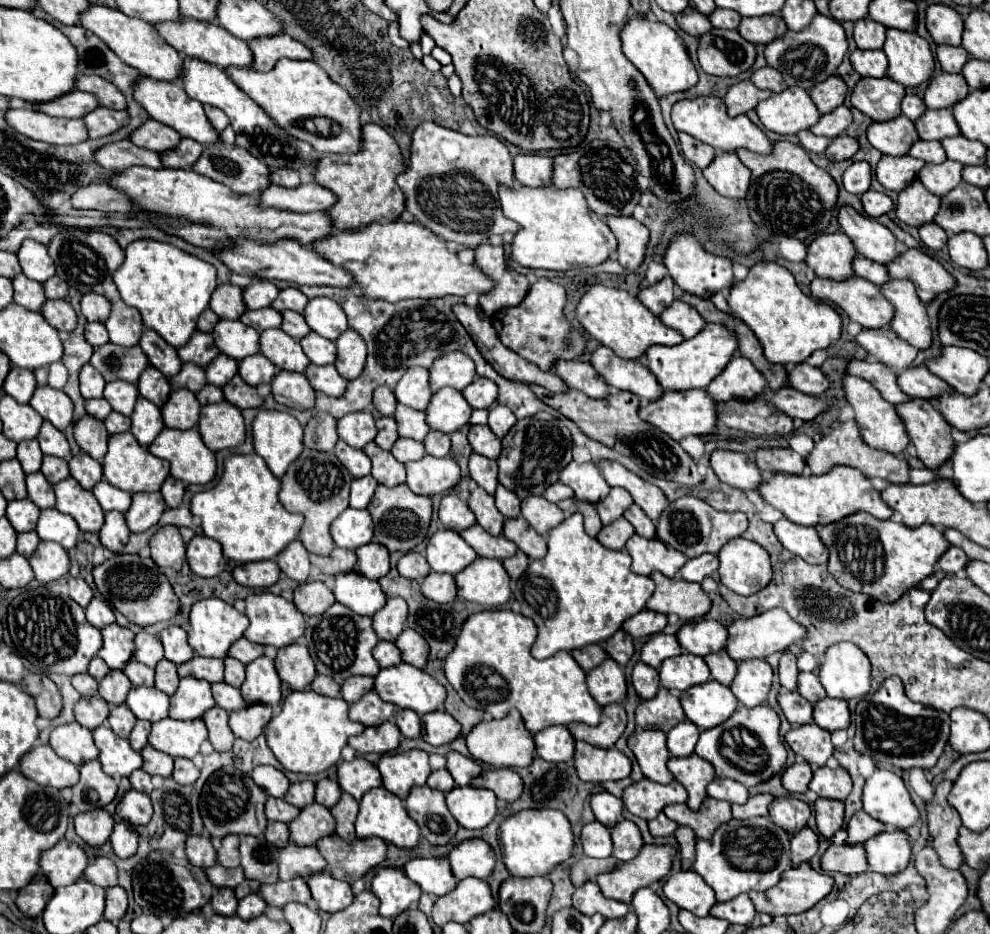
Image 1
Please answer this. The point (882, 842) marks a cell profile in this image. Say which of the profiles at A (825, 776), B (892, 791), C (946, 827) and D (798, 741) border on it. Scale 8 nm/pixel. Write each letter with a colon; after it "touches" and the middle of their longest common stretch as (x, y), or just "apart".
A: apart
B: touches (895, 828)
C: apart
D: apart

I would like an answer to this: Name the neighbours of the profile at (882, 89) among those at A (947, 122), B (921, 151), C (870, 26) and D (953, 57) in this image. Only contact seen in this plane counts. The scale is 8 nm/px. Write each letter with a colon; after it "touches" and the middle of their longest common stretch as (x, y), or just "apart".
A: apart
B: apart
C: apart
D: apart

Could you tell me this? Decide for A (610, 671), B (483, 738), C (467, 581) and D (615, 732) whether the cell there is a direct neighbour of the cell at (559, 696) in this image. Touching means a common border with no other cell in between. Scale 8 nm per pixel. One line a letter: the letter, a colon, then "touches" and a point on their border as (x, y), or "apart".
A: touches (590, 693)
B: touches (520, 716)
C: touches (489, 608)
D: touches (586, 723)

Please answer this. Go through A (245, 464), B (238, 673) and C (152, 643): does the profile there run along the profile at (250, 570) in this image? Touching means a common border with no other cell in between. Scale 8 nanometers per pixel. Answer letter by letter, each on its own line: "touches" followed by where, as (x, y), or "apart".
A: touches (255, 560)
B: apart
C: apart

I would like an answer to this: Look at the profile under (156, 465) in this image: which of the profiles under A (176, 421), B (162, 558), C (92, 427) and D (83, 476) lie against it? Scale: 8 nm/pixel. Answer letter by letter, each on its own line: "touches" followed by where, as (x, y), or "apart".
A: apart
B: apart
C: touches (107, 447)
D: touches (102, 470)

